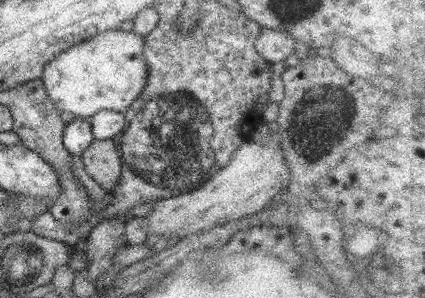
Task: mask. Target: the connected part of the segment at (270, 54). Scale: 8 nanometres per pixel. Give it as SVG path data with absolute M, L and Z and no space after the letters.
M267 28L261 30L256 39L255 49L258 55L270 65L284 61L294 53L295 40L285 32L276 32Z

